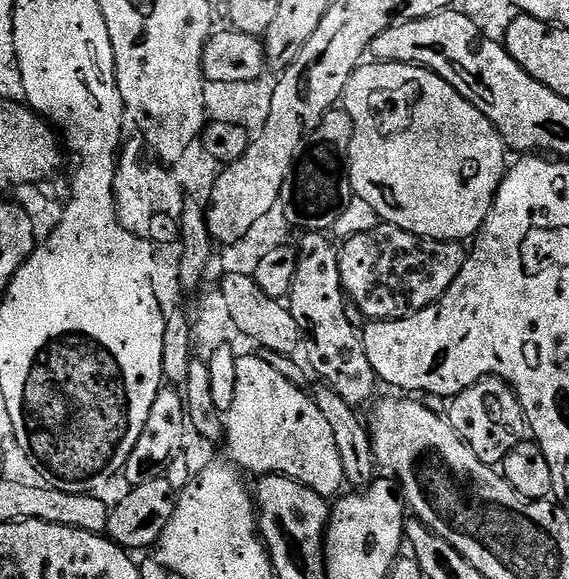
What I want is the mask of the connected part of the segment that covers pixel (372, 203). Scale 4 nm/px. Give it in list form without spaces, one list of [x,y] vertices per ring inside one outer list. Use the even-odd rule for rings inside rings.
[[[367,61],[355,68],[355,71],[349,77],[349,81],[343,90],[341,100],[342,110],[347,112],[353,127],[353,137],[349,141],[347,150],[347,180],[351,183],[353,195],[365,201],[376,213],[379,221],[382,221],[388,227],[405,229],[414,235],[420,235],[422,239],[441,239],[444,241],[464,241],[470,240],[478,235],[479,230],[483,228],[483,223],[491,213],[491,206],[495,203],[495,195],[499,192],[499,186],[503,180],[505,172],[509,167],[508,148],[499,136],[499,130],[486,119],[479,110],[449,81],[445,81],[435,71],[430,71],[428,67],[416,67],[410,63],[381,63],[378,61]]]

